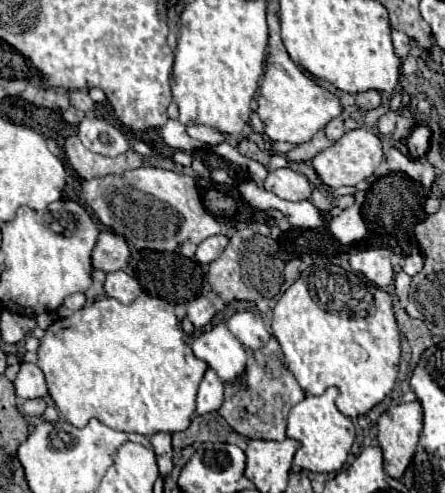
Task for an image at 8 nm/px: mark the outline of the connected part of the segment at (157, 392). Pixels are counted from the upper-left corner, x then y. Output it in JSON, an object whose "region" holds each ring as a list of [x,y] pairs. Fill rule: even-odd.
{"region":[[[140,293],[130,305],[110,297],[96,299],[74,315],[56,321],[40,341],[38,367],[44,371],[50,397],[68,423],[84,427],[96,417],[112,429],[140,433],[144,437],[152,437],[160,431],[184,431],[190,427],[192,413],[196,411],[196,391],[208,369],[184,341],[184,331],[174,315],[174,305],[150,297],[148,293]]]}

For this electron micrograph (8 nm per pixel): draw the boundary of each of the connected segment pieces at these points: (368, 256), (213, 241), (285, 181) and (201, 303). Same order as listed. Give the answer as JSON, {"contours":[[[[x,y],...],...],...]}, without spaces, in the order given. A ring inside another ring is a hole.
{"contours":[[[[369,248],[350,254],[350,267],[354,271],[360,271],[368,281],[378,285],[380,289],[388,287],[392,283],[394,271],[390,265],[392,251],[386,248]]],[[[212,235],[212,237],[204,239],[204,241],[198,245],[198,251],[196,251],[194,259],[196,259],[198,263],[206,263],[206,265],[208,265],[210,261],[214,261],[214,259],[224,251],[226,243],[228,243],[228,237],[226,237],[226,235]]],[[[288,167],[270,171],[264,181],[264,189],[272,191],[276,197],[288,199],[288,201],[310,199],[310,195],[312,195],[312,185],[310,185],[308,177],[302,173],[296,173]]],[[[200,295],[200,297],[192,299],[192,303],[188,303],[188,319],[192,321],[192,325],[196,329],[202,329],[204,325],[208,325],[212,321],[214,313],[216,313],[216,309],[214,309],[212,301],[204,295]]]]}

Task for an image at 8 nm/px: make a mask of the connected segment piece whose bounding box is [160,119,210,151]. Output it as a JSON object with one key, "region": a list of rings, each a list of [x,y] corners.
{"region":[[[178,119],[168,121],[168,123],[160,129],[160,135],[162,135],[162,139],[164,139],[172,149],[180,149],[180,151],[194,151],[194,149],[200,149],[200,147],[210,147],[210,145],[206,145],[206,143],[200,143],[200,141],[192,139],[192,137],[186,133],[186,125],[182,125]]]}

